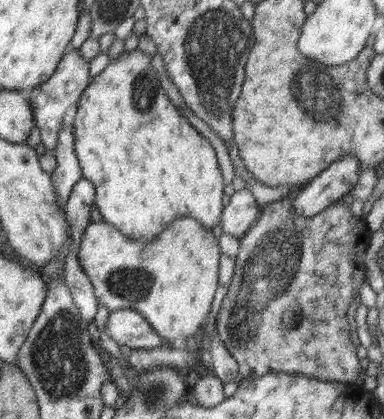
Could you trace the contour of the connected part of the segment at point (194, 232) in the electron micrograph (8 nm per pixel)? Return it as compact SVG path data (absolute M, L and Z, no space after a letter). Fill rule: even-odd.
M180 216L158 234L158 241L138 243L128 239L111 223L91 221L86 227L79 247L82 269L92 283L97 302L111 312L117 309L133 309L142 314L152 329L169 345L175 339L193 336L204 317L210 313L212 300L219 280L219 241L208 228L190 216Z

